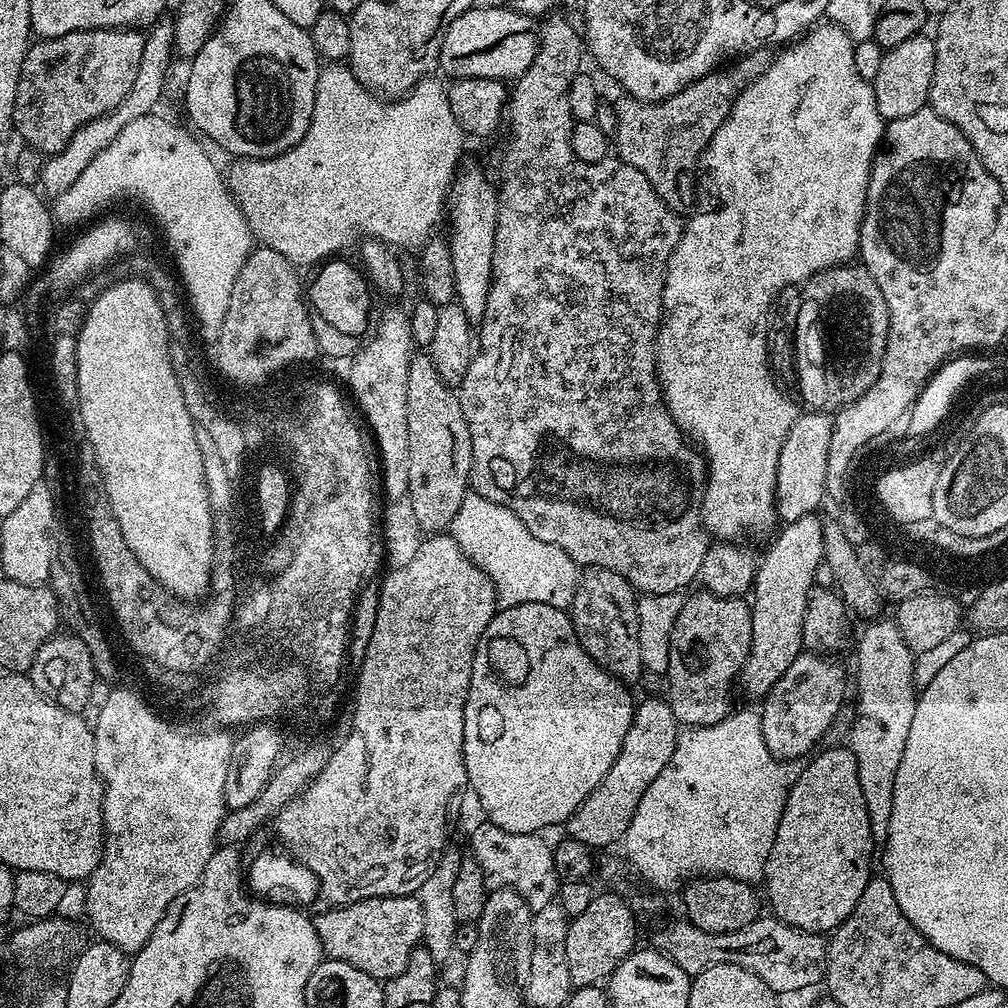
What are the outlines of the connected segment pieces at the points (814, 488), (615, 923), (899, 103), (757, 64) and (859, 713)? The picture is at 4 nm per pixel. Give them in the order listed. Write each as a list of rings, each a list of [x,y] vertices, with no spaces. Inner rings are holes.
[[[815,410],[805,413],[805,416],[804,413],[797,415],[794,426],[790,426],[790,434],[786,434],[786,442],[782,442],[782,454],[778,454],[776,499],[779,519],[784,522],[813,515],[816,507],[826,500],[833,417]]]
[[[614,891],[605,893],[605,896],[593,895],[590,906],[571,917],[566,934],[566,966],[570,966],[573,989],[591,988],[607,981],[617,964],[637,947],[638,921],[631,906]]]
[[[928,34],[911,36],[906,42],[898,42],[898,46],[887,49],[883,55],[876,68],[876,77],[871,77],[870,83],[878,102],[878,114],[887,122],[906,118],[906,114],[914,114],[914,110],[928,104],[930,86],[934,82],[936,42]]]
[[[759,48],[715,72],[707,72],[690,86],[678,90],[678,94],[653,104],[621,95],[621,100],[615,101],[618,114],[615,155],[629,169],[642,170],[658,198],[665,200],[671,208],[683,209],[684,200],[692,196],[692,171],[701,163],[710,138],[714,138],[718,126],[726,122],[738,94],[749,82],[757,80],[772,65],[773,59],[769,49]]]
[[[876,618],[860,636],[856,644],[856,717],[852,720],[850,747],[858,762],[858,782],[862,785],[862,798],[866,798],[866,814],[870,814],[872,847],[882,850],[890,830],[890,810],[894,810],[894,777],[898,775],[898,762],[902,762],[902,750],[906,750],[906,738],[910,734],[910,722],[914,719],[918,685],[916,682],[916,656],[906,646],[906,638],[891,619]]]

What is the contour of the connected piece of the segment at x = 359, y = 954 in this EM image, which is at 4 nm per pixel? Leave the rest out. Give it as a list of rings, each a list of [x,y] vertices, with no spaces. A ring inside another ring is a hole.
[[[415,895],[375,896],[327,910],[329,912],[317,915],[314,920],[325,957],[346,962],[381,982],[402,974],[406,962],[410,962],[410,954],[421,947],[423,914]]]

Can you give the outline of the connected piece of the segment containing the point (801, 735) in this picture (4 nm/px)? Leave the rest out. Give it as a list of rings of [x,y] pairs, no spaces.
[[[807,650],[801,652],[798,658],[794,658],[794,662],[790,662],[786,674],[782,674],[782,678],[774,682],[768,695],[763,697],[764,708],[759,709],[762,738],[766,746],[770,746],[770,754],[774,754],[780,760],[799,760],[815,753],[818,748],[816,743],[831,730],[832,723],[844,704],[844,672],[832,660],[835,659],[824,654]]]

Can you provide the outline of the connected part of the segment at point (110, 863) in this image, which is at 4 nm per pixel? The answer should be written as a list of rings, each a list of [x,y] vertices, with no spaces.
[[[120,692],[112,696],[105,704],[104,713],[100,716],[99,732],[94,734],[94,762],[96,773],[104,783],[104,853],[98,862],[98,866],[92,871],[86,881],[86,906],[84,916],[92,923],[92,928],[97,932],[99,939],[105,944],[118,946],[125,954],[135,954],[154,934],[154,926],[158,926],[160,919],[166,914],[170,902],[178,898],[186,890],[190,890],[202,878],[206,870],[206,862],[209,848],[212,845],[212,832],[215,832],[216,824],[222,822],[226,809],[224,807],[224,769],[225,764],[232,757],[233,741],[227,741],[221,736],[181,736],[166,728],[164,724],[153,719],[144,705],[136,700],[135,696]]]

